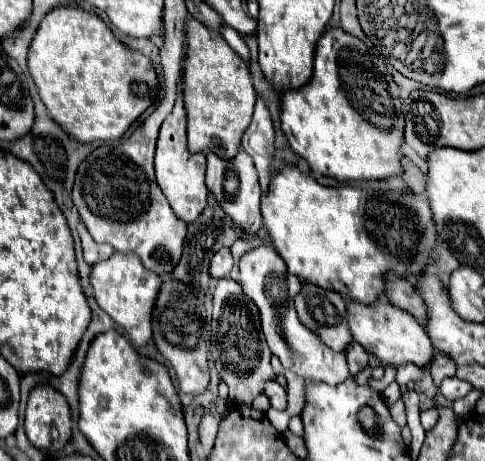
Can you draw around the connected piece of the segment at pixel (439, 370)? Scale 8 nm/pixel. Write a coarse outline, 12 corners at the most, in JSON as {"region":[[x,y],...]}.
{"region":[[437,352],[429,364],[435,386],[455,376],[449,356]]}

